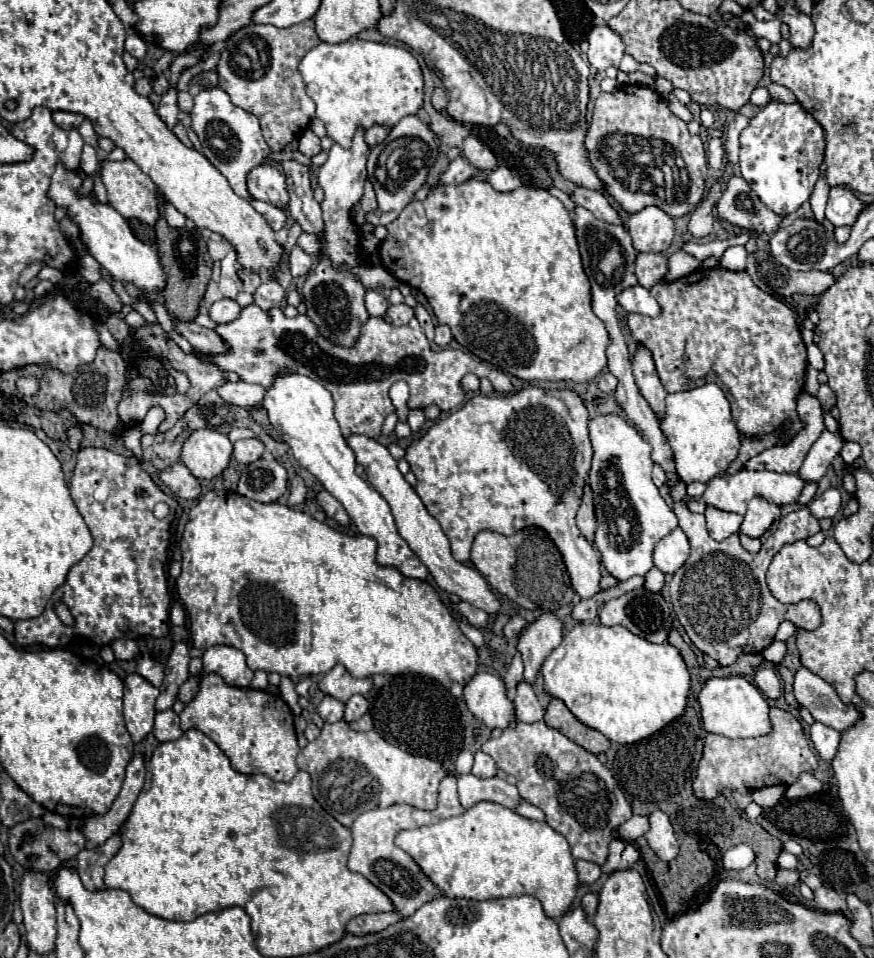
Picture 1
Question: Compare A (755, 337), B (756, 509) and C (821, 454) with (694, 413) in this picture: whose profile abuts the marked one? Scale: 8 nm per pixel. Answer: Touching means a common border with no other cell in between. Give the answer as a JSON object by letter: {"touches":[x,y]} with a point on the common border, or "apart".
{"A":{"touches":[730,409]},"B":"apart","C":"apart"}

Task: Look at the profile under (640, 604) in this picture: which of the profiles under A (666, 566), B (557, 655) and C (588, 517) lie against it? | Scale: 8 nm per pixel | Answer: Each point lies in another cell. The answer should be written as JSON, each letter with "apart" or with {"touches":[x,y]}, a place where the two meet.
{"A":"apart","B":{"touches":[631,632]},"C":"apart"}

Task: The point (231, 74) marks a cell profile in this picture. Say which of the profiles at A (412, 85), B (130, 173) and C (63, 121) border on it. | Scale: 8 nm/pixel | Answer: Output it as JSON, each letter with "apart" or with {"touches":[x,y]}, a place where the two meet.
{"A":{"touches":[303,81]},"B":"apart","C":"apart"}

